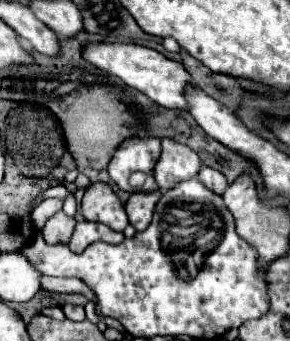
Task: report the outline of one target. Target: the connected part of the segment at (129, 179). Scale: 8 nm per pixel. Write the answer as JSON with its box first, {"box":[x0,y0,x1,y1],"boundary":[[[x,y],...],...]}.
{"box":[108,138,158,192],"boundary":[[[128,138],[124,140],[108,164],[110,178],[126,192],[158,190],[154,182],[154,162],[158,160],[158,138]]]}

